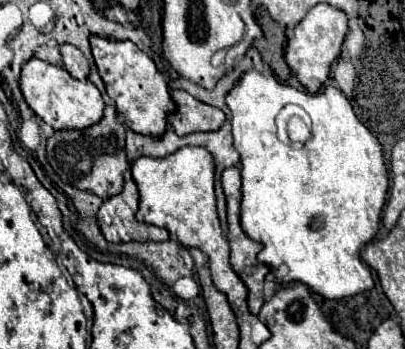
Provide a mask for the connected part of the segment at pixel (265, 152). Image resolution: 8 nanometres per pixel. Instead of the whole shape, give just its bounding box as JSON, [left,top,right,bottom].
[226,70,388,300]

